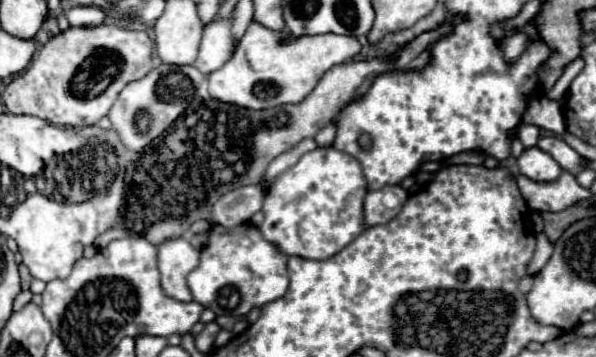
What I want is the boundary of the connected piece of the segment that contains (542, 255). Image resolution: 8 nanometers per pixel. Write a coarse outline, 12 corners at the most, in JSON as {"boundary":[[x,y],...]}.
{"boundary":[[543,232],[536,234],[535,256],[527,274],[537,274],[553,254]]}

